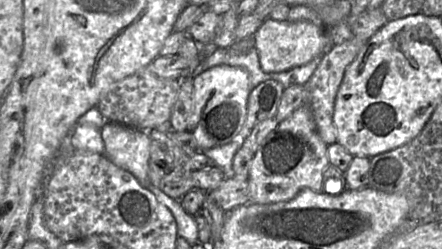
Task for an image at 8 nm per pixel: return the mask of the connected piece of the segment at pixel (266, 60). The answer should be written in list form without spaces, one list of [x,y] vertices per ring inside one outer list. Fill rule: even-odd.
[[[266,18],[253,35],[259,63],[263,71],[281,72],[308,63],[318,55],[324,55],[332,46],[329,33],[320,25],[311,21],[274,20]]]

